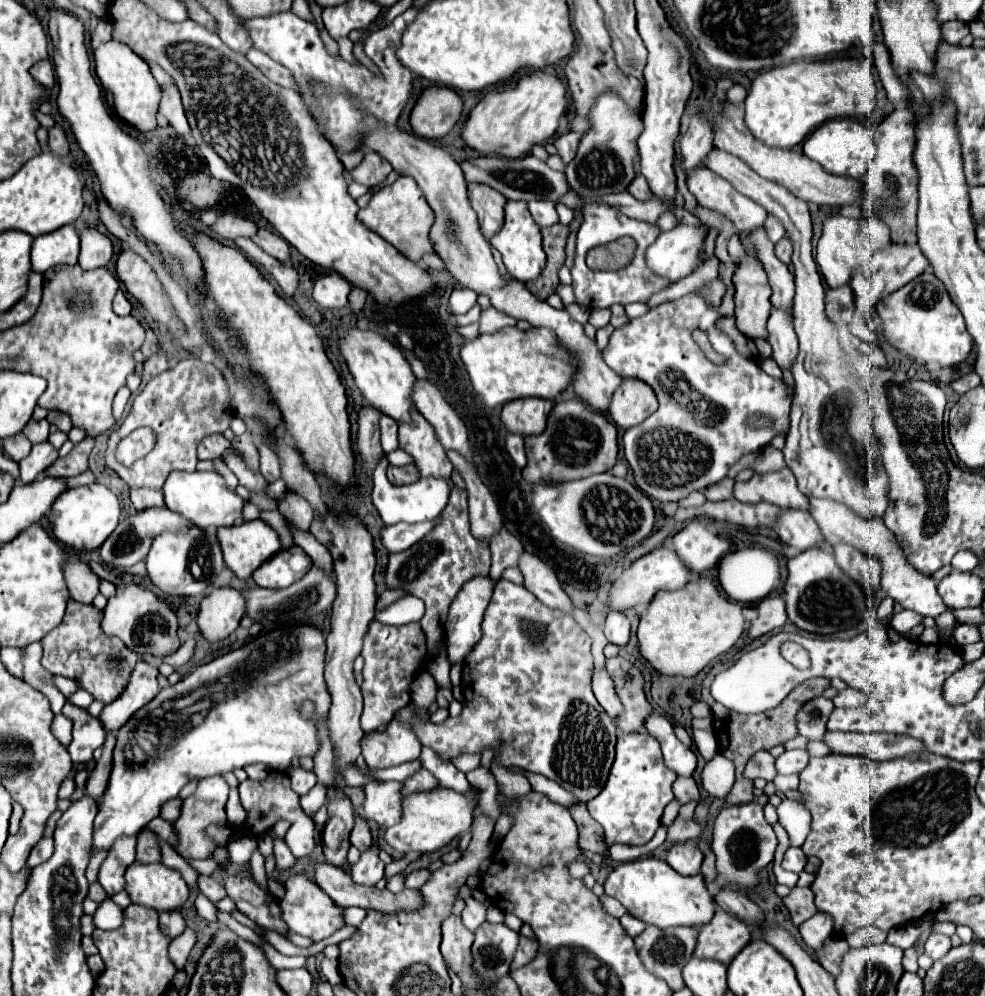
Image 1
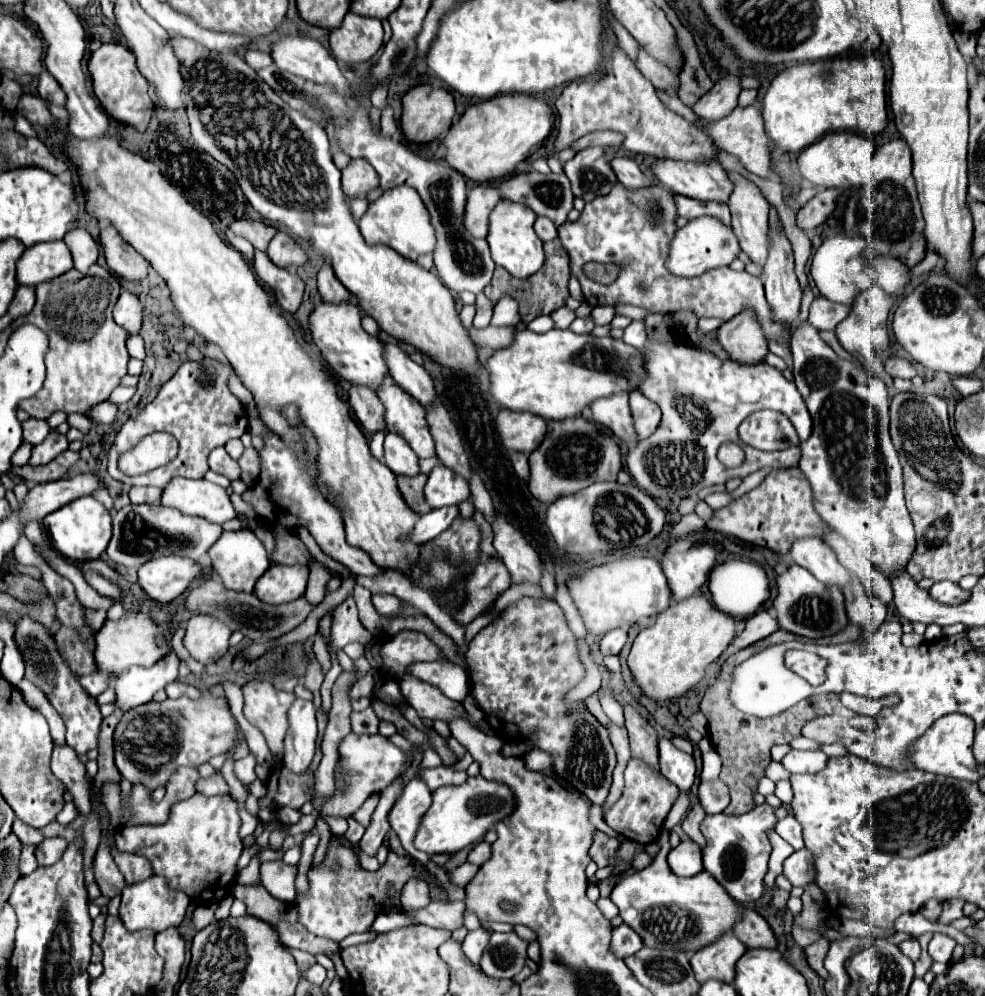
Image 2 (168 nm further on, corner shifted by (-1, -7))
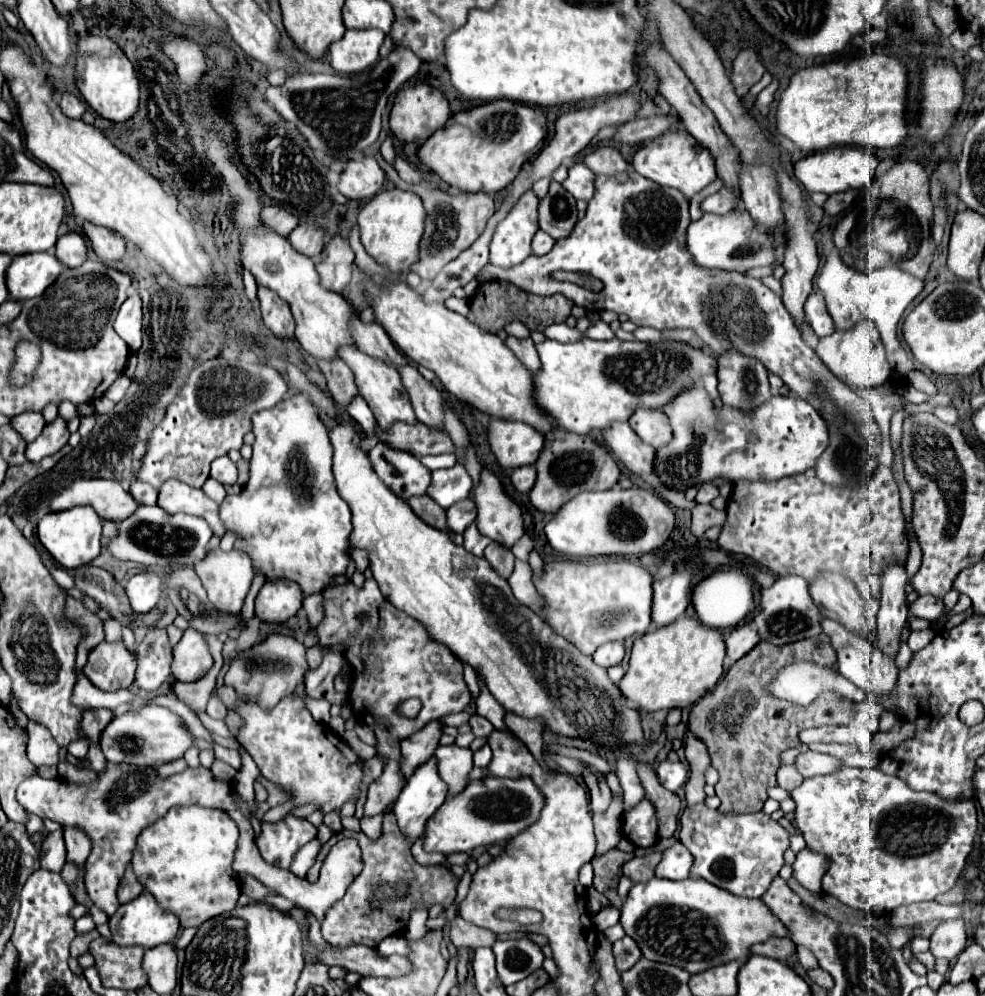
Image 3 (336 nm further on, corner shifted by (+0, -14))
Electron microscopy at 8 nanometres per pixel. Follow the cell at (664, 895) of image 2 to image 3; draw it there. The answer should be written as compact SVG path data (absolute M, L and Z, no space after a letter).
M653 878L645 884L635 884L623 904L621 910L621 926L625 928L627 936L631 936L643 956L647 960L665 962L679 966L687 970L689 974L699 974L703 970L727 964L731 960L745 960L751 954L751 946L759 942L767 942L769 938L785 938L787 928L781 924L781 920L767 908L765 902L749 900L735 896L723 888L715 888L703 878L687 878L687 880L661 880Z

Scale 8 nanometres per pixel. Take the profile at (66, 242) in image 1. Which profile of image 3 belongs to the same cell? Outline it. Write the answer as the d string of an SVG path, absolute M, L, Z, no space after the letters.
M33 252L21 254L11 260L7 268L7 290L9 298L23 302L43 294L51 282L63 272L63 264L55 258L53 252Z

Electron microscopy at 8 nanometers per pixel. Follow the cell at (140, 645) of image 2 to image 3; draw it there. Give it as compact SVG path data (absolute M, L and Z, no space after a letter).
M101 642L89 654L83 674L103 692L129 688L135 680L135 658L123 642Z

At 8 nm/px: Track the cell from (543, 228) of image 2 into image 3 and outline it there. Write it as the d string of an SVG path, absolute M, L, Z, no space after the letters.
M537 230L537 234L533 236L533 242L531 242L531 254L533 256L545 256L551 248L553 248L555 240L547 234L543 234L543 230Z

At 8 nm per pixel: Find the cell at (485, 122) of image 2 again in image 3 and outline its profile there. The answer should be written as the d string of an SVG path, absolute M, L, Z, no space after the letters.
M495 100L453 114L447 124L417 150L417 158L445 184L467 194L501 192L515 180L515 168L523 156L533 154L545 138L545 116L525 104Z

